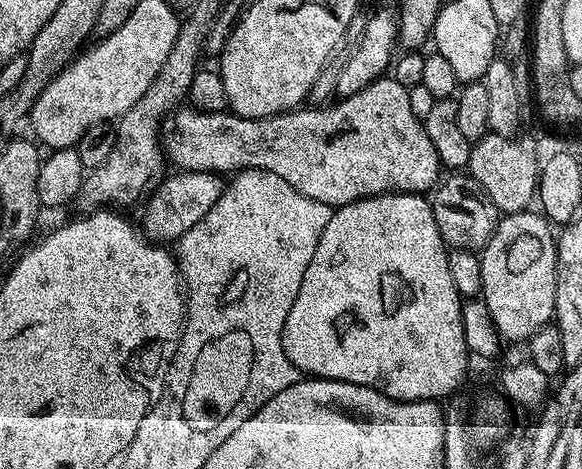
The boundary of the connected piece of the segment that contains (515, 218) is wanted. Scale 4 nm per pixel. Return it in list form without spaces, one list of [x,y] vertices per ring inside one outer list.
[[[537,212],[504,215],[480,255],[483,268],[480,297],[491,308],[495,328],[506,343],[524,343],[539,328],[554,321],[557,239],[548,218]]]

